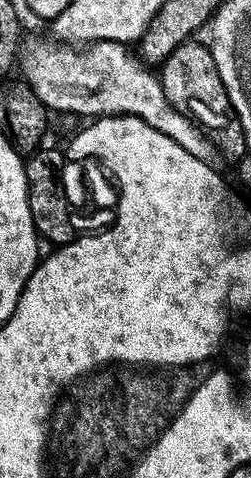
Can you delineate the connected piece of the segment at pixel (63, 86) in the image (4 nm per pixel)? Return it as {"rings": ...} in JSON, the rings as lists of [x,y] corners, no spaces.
{"rings":[[[101,41],[90,46],[88,53],[74,53],[74,48],[55,45],[39,45],[27,57],[27,81],[31,92],[37,95],[37,99],[47,106],[48,110],[60,109],[63,113],[76,113],[83,119],[98,119],[101,117],[136,117],[149,127],[169,135],[173,143],[185,147],[189,155],[201,159],[201,163],[212,167],[218,166],[221,154],[212,138],[188,114],[178,108],[169,99],[163,90],[162,80],[155,77],[150,68],[138,56],[130,53],[128,46],[122,41]]]}

